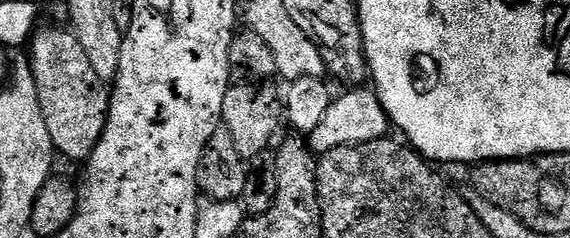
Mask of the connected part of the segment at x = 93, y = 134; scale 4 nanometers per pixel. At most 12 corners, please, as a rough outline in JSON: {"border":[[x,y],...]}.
{"border":[[63,26],[37,30],[30,66],[50,141],[86,161],[110,87]]}

